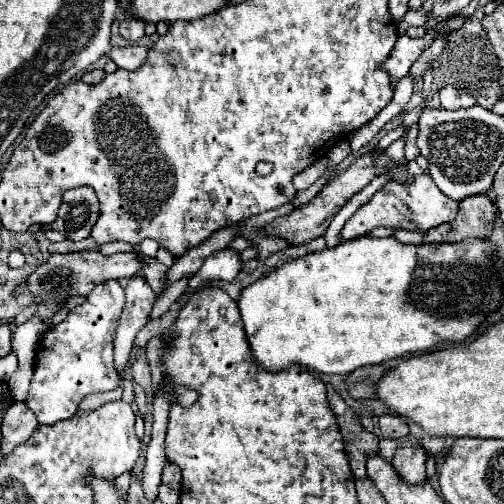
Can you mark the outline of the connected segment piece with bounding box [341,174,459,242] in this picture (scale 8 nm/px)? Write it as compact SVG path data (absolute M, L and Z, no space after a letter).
M423 174L419 178L413 178L411 184L399 184L399 182L387 182L381 190L375 192L375 196L363 204L345 224L341 232L341 242L353 240L357 236L369 234L377 226L391 226L391 228L405 228L405 230L421 230L427 232L443 222L455 220L459 210L459 202L447 198L431 180L429 174Z

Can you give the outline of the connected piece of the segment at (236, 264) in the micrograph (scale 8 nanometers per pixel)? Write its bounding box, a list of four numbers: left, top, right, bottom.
[189,248,241,290]

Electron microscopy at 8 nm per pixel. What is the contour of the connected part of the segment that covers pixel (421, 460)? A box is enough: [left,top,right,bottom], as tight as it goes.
[391,442,427,484]

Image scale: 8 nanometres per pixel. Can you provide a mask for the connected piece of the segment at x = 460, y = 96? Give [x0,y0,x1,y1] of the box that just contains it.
[439,86,475,110]

